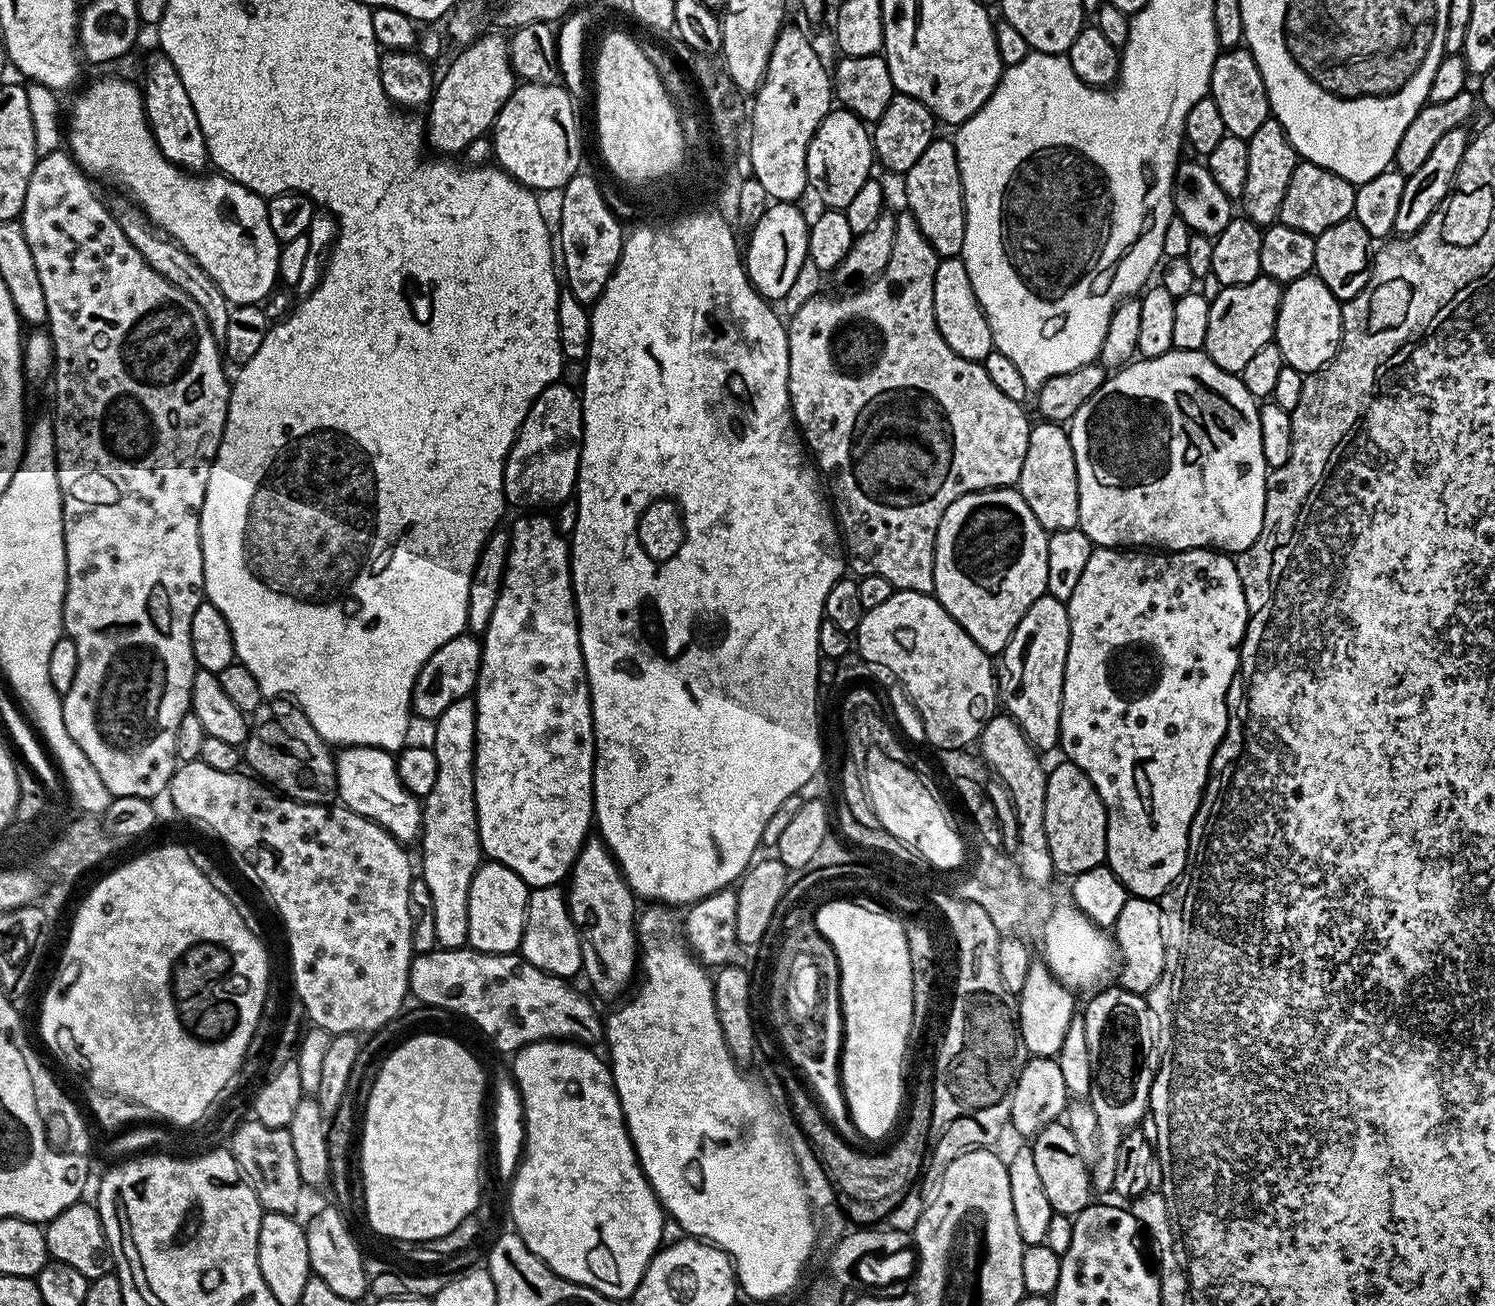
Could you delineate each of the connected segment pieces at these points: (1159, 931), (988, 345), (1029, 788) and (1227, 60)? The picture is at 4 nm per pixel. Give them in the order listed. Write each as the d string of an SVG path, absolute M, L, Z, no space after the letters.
M1132 896L1122 906L1122 914L1118 914L1118 922L1114 926L1114 943L1118 949L1119 987L1126 992L1148 994L1148 991L1166 976L1169 945L1164 944L1164 928L1166 932L1166 916L1159 908L1156 900L1147 900L1141 896Z
M944 258L937 263L934 274L934 318L942 338L946 338L946 346L950 346L954 354L982 362L994 351L988 319L974 294L974 286L970 286L970 274L966 274L963 259Z
M1007 714L993 715L980 732L978 749L984 755L986 763L992 767L997 781L1004 785L1014 802L1014 810L1018 818L1018 846L1014 853L1015 863L1020 863L1020 872L1029 885L1048 884L1054 877L1050 846L1046 842L1046 782L1048 772L1040 765L1041 757L1037 749L1026 738L1026 734L1016 724L1016 721Z
M1247 47L1229 48L1217 55L1208 91L1214 106L1218 106L1222 114L1224 131L1227 135L1248 141L1257 132L1258 126L1262 126L1262 122L1270 119L1266 82L1258 70L1258 62L1254 62Z

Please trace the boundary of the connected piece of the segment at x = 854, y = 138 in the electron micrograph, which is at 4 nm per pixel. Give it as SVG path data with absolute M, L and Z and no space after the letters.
M833 110L818 126L806 150L806 174L809 189L828 210L843 210L854 199L854 194L873 175L874 153L872 137L865 121L847 110Z

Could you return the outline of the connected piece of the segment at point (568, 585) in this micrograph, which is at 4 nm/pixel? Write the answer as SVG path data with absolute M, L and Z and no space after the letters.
M524 514L528 516L520 516L513 522L510 527L509 538L509 554L506 562L504 580L501 582L501 590L498 594L497 605L494 606L493 617L490 618L488 629L482 635L482 662L480 663L480 673L478 674L478 682L474 699L476 702L476 777L474 778L474 794L476 795L476 821L478 822L478 830L480 831L480 846L483 855L489 861L506 866L510 870L514 870L514 874L522 877L528 883L529 889L534 888L551 888L559 885L572 871L572 863L575 862L580 848L584 845L584 841L589 839L591 829L594 824L594 805L592 802L592 767L596 761L596 739L592 733L592 695L588 689L588 675L586 674L586 666L584 665L584 655L582 654L582 646L580 645L580 622L576 615L576 596L572 592L572 553L570 551L569 541L566 536L559 532L556 528L555 519L548 514Z

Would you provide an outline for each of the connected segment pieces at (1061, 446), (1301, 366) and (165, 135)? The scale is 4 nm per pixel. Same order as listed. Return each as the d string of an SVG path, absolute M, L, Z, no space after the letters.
M1060 422L1039 423L1033 423L1030 430L1030 446L1026 446L1026 458L1022 461L1018 491L1026 506L1034 510L1034 518L1038 518L1045 532L1051 534L1058 530L1070 530L1080 523L1078 470L1067 427Z
M1314 274L1303 276L1286 285L1280 298L1274 337L1278 350L1282 350L1285 365L1307 374L1317 372L1336 358L1342 330L1341 307L1341 301L1336 300L1330 290L1326 290L1326 282L1322 282Z
M153 50L144 64L144 113L148 115L148 124L152 127L154 138L158 142L158 150L170 163L183 168L185 172L200 174L209 167L208 147L202 134L202 126L198 126L198 114L194 114L194 102L190 102L190 94L186 94L186 86L182 86L182 78L178 78L178 70L174 70L174 62L164 52Z

